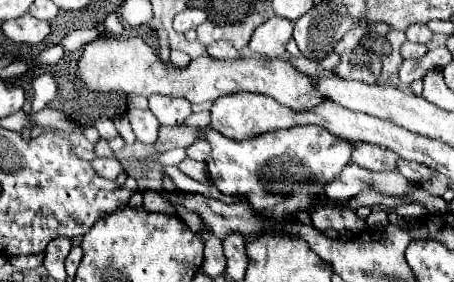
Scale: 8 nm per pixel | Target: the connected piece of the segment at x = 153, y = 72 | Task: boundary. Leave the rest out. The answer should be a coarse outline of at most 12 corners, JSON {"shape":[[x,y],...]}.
{"shape":[[141,39],[83,47],[77,79],[97,93],[215,101],[269,95],[293,111],[323,97],[283,59],[177,67]]}

